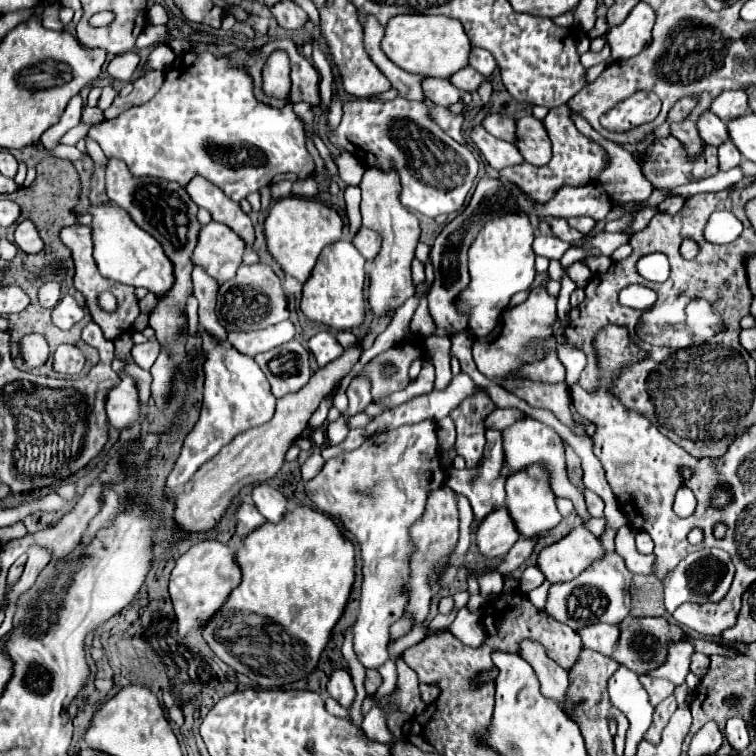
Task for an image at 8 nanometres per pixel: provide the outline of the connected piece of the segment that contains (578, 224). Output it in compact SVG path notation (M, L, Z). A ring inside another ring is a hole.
M573 217L573 219L569 219L569 225L571 227L575 227L577 231L581 231L583 235L587 235L593 227L595 227L595 219L589 219L589 217Z

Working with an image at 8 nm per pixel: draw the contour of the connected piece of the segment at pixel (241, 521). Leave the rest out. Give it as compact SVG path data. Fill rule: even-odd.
M243 503L239 509L237 509L237 535L241 539L245 539L245 535L253 533L257 527L261 527L267 519L257 511L255 505L251 503Z

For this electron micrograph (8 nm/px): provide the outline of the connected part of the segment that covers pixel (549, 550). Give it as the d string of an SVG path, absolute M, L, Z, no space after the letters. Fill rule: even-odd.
M577 527L561 541L545 547L539 553L537 565L551 583L563 583L575 579L591 563L601 559L601 555L605 555L601 539L591 531Z

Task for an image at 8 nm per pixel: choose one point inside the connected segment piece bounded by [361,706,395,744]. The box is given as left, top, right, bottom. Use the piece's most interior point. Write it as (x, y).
(374, 725)

